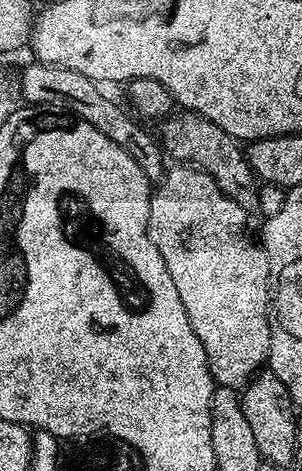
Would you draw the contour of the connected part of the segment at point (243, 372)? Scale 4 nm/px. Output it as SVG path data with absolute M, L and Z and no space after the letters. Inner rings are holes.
M176 163L159 178L158 184L160 186L157 189L155 186L150 193L150 243L158 247L158 255L162 255L162 263L166 263L170 279L174 279L174 287L178 287L178 295L182 295L182 307L186 307L190 327L194 327L194 335L198 335L206 351L213 382L237 391L243 390L261 372L270 351L268 311L272 276L268 252L254 237L252 242L251 235L247 233L249 214L238 202L225 195L208 173Z

